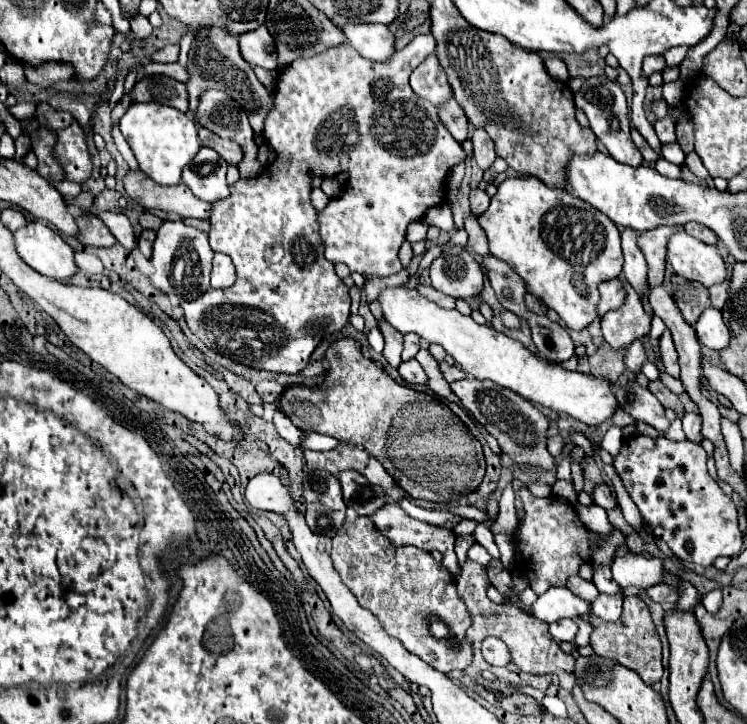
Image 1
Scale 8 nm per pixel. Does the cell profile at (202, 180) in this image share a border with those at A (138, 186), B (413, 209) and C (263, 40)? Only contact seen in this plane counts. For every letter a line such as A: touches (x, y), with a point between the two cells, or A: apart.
A: touches (194, 194)
B: touches (225, 197)
C: apart

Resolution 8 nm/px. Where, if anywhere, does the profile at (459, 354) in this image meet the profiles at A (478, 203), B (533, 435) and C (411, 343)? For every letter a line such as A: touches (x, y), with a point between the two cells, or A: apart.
A: apart
B: touches (504, 387)
C: touches (417, 334)

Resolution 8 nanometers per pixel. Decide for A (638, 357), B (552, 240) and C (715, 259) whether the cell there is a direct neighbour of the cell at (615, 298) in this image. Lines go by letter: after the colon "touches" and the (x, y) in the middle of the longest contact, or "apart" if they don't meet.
A: apart
B: touches (599, 293)
C: apart

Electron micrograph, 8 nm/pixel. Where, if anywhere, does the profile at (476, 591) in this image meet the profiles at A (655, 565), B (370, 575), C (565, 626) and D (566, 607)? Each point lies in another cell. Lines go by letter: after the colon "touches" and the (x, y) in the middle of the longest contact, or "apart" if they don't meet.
A: apart
B: touches (466, 609)
C: touches (551, 635)
D: touches (538, 619)

